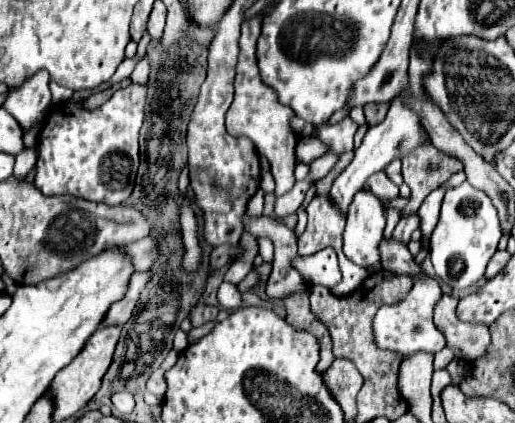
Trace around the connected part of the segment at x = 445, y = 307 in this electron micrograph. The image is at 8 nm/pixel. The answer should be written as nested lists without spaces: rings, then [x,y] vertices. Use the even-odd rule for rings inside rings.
[[[443,293],[441,301],[435,305],[435,325],[445,333],[447,347],[465,361],[473,361],[485,355],[489,345],[489,331],[485,325],[469,325],[455,315],[457,299]]]

